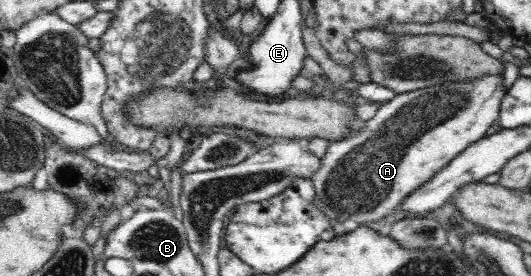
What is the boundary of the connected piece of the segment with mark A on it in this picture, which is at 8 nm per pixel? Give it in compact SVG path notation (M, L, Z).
M498 71L497 73L481 73L476 77L469 77L467 79L459 79L454 81L445 81L442 83L435 83L428 87L421 87L412 91L405 91L399 94L395 94L386 103L382 103L379 106L377 113L367 122L364 122L362 127L359 127L357 133L353 134L351 138L347 140L341 140L339 142L332 142L328 146L328 150L325 156L321 160L321 168L313 174L311 181L313 188L315 189L315 200L312 202L312 206L317 210L320 210L327 218L328 221L334 224L335 222L345 222L347 218L353 218L355 222L359 224L367 224L367 222L377 222L383 220L385 216L393 214L395 208L404 204L405 198L407 198L412 192L415 192L424 182L427 182L441 167L444 167L451 158L455 158L455 154L459 154L461 150L465 150L469 144L477 142L480 138L483 138L487 134L487 130L497 122L500 118L500 107L507 92L507 86L505 86L505 75Z

